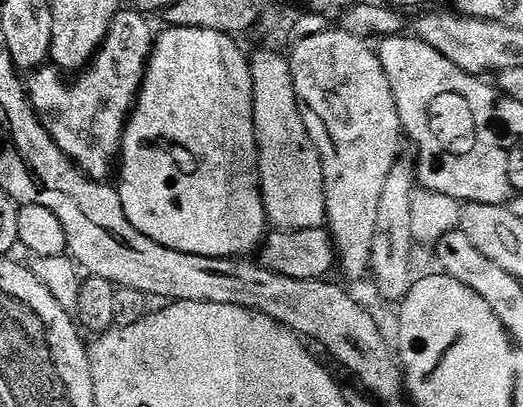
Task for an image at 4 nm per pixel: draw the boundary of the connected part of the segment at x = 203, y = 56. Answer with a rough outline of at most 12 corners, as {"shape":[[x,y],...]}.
{"shape":[[167,27],[126,143],[134,224],[186,252],[268,232],[251,61]]}

